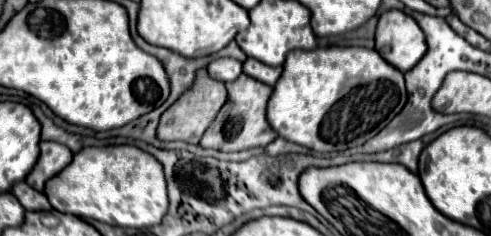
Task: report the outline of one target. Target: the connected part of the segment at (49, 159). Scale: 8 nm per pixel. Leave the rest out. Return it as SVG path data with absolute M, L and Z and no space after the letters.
M40 142L40 156L36 160L36 166L28 174L26 182L34 190L44 190L46 180L50 180L54 174L64 170L72 162L72 152L58 142Z

